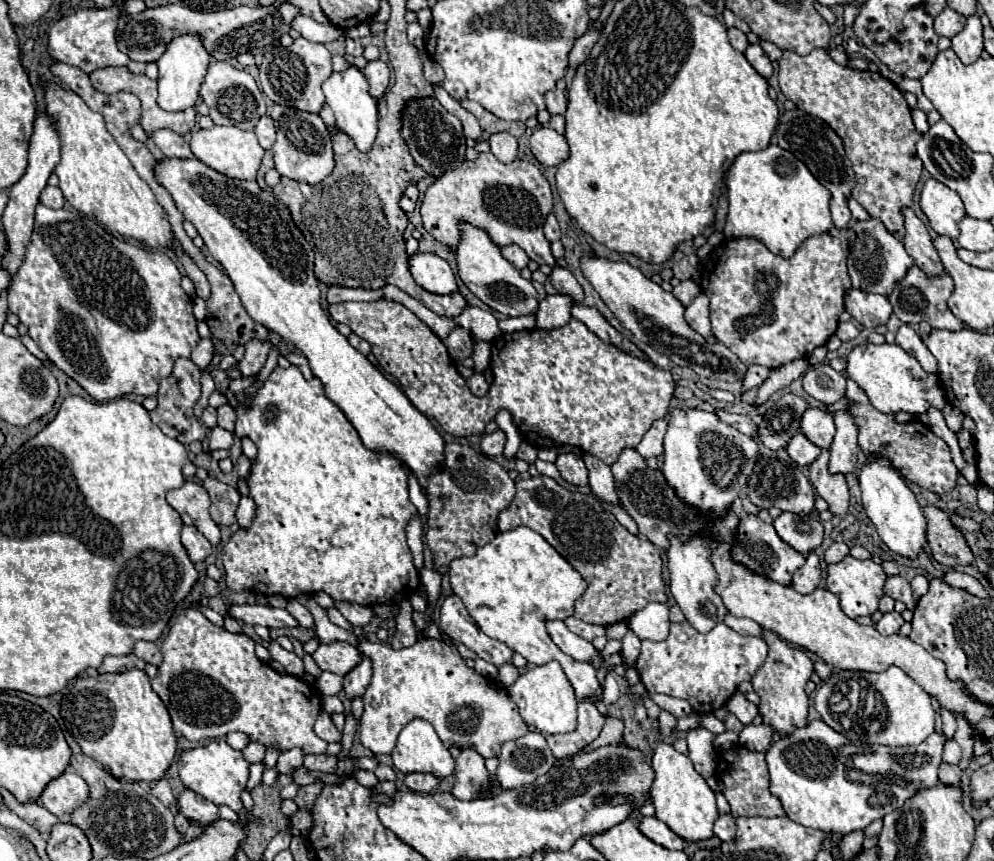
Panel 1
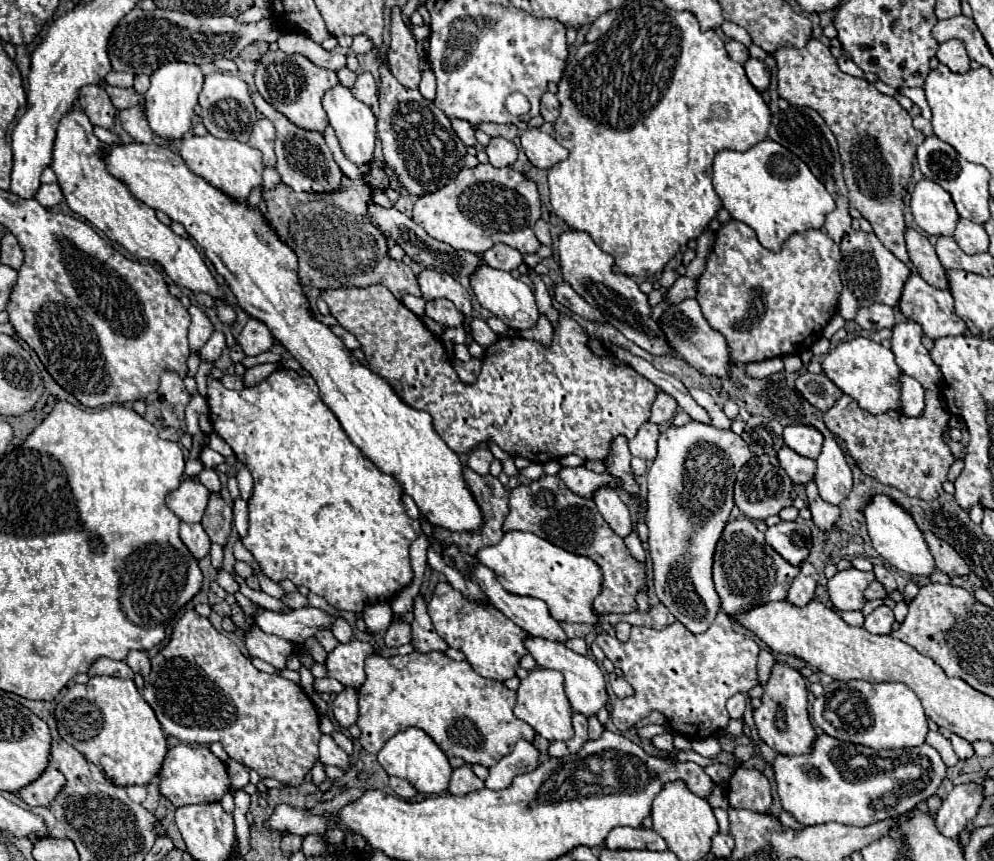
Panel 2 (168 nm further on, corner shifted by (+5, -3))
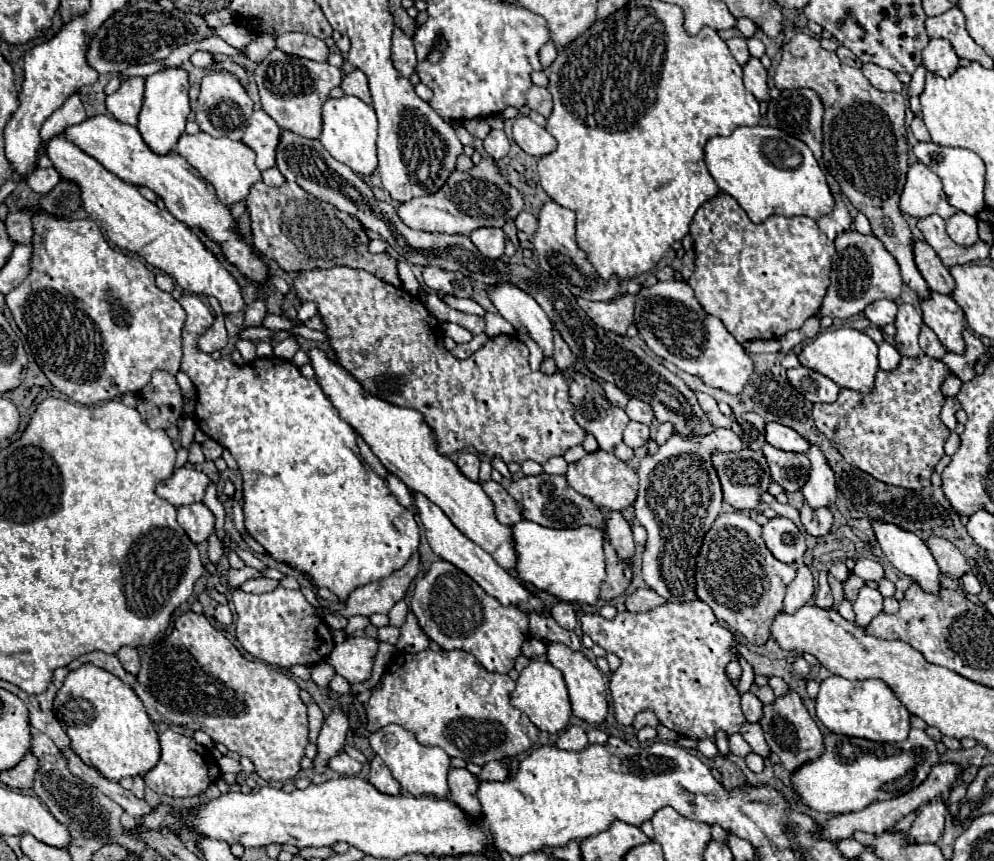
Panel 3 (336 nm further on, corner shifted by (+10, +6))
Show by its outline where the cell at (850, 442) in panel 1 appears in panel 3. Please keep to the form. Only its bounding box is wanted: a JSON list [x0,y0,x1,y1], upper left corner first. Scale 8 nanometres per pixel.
[802,446,838,508]

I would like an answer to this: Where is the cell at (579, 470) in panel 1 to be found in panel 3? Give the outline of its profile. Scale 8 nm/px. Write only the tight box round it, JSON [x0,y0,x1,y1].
[566,450,638,510]

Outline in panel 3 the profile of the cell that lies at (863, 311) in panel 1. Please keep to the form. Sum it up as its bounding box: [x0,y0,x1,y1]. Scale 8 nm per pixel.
[864,300,898,326]

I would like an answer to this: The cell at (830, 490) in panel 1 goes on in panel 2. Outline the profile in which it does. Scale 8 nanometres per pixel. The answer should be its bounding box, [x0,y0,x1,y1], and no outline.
[807,483,841,531]

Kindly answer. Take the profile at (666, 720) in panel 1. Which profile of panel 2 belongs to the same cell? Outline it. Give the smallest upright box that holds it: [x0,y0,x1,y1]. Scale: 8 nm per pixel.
[651,731,673,753]

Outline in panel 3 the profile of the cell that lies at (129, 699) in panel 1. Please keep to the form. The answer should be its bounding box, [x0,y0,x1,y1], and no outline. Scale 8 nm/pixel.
[52,664,160,782]

